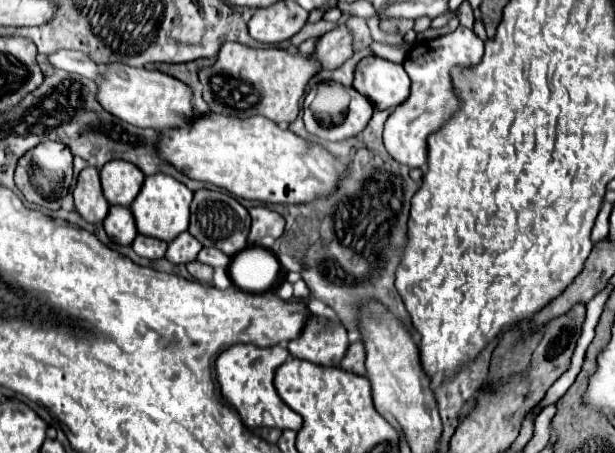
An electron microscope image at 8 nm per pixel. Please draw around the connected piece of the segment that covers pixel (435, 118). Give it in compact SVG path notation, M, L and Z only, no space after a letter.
M459 25L449 35L417 41L409 49L403 67L411 77L411 95L405 103L393 109L393 113L385 123L383 133L383 143L393 159L397 159L407 167L423 169L427 165L427 137L435 133L447 121L447 117L455 113L457 107L449 71L453 65L467 65L467 67L477 65L481 61L481 55L483 55L483 41L463 25Z

